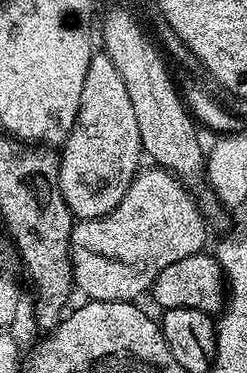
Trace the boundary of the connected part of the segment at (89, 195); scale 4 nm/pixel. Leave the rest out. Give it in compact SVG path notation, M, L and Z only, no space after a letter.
M103 52L93 53L90 64L86 68L86 80L82 80L82 100L78 104L78 116L74 120L74 128L62 143L58 154L58 173L55 183L68 205L68 211L77 219L101 218L106 216L126 196L132 179L141 169L140 158L144 154L142 136L138 132L138 120L134 117L134 104L130 104L130 96L126 92L126 84L122 81L118 68L114 68L114 60Z

